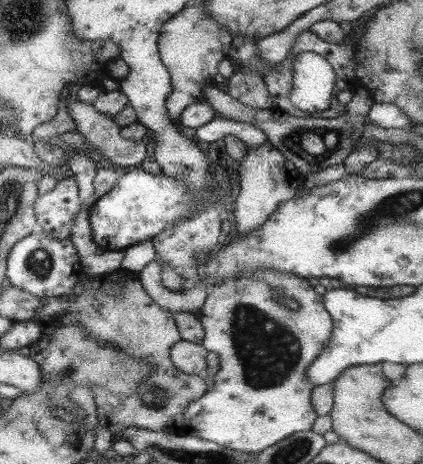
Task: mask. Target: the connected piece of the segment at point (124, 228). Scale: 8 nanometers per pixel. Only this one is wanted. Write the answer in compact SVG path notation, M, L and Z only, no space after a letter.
M138 165L125 169L112 189L96 199L87 213L95 245L104 251L124 251L142 241L151 241L199 209L201 203L196 198L190 199L190 192L180 178L168 178L162 172L153 175Z

